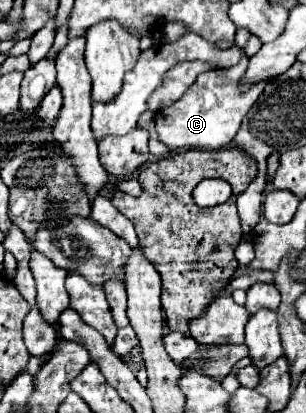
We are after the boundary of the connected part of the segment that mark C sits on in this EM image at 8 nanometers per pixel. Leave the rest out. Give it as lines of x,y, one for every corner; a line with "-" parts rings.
243,57
237,65
229,69
201,73
197,81
187,89
187,93
173,105
155,113
155,129
159,141
169,147
169,151
179,149
221,149
227,147
241,127
241,119
253,107
257,97
263,93
267,83
257,83
249,91
239,91
241,77
245,75
249,57

